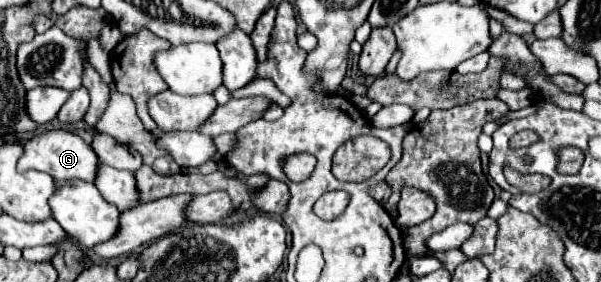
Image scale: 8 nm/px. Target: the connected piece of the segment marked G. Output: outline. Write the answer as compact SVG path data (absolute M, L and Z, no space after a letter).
M49 130L39 136L33 136L25 144L25 154L19 160L19 170L39 170L53 176L55 182L65 180L83 180L83 182L95 182L97 170L99 170L97 154L93 154L93 148L79 138L73 132L67 130Z

